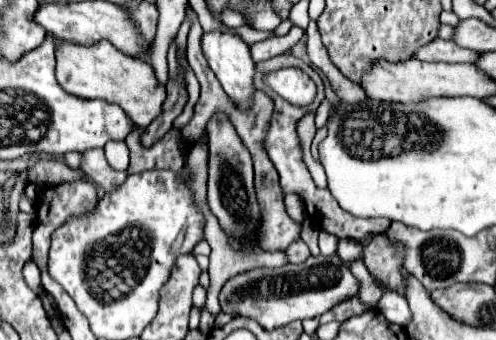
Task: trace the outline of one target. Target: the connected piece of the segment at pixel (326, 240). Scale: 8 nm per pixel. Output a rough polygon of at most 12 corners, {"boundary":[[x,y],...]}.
{"boundary":[[319,232],[321,254],[331,256],[337,250],[337,238]]}

